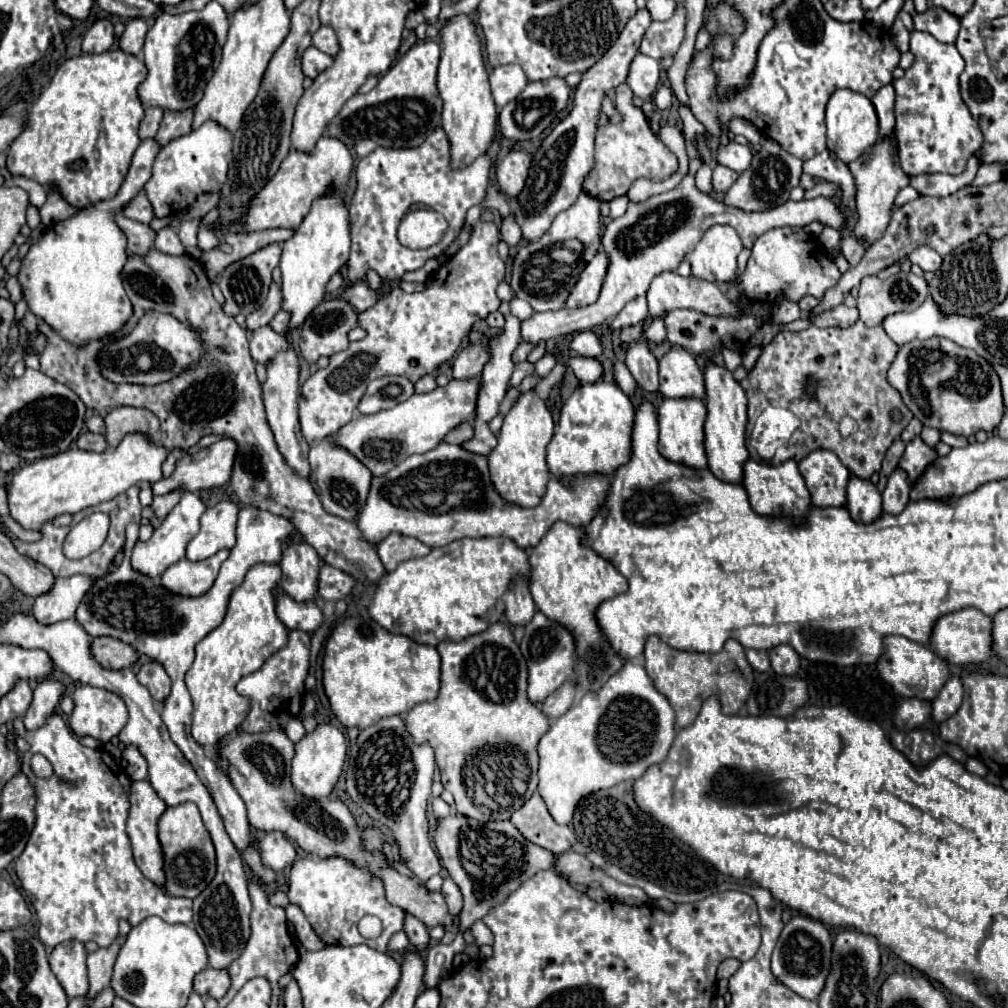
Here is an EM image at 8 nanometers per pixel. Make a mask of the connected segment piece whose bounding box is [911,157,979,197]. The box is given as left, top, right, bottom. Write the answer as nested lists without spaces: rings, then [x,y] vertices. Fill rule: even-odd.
[[[971,157],[967,161],[965,171],[959,175],[939,175],[939,173],[937,175],[915,175],[911,177],[911,183],[921,195],[947,197],[947,195],[953,195],[957,189],[967,187],[973,181],[977,169],[979,169],[979,161]]]

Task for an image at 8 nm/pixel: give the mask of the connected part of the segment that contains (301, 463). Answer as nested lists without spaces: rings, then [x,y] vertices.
[[[289,341],[289,349],[277,353],[277,357],[273,357],[273,361],[269,361],[269,365],[267,365],[267,379],[263,383],[263,401],[265,401],[265,409],[267,409],[267,421],[269,421],[269,427],[275,435],[275,443],[277,443],[281,455],[301,477],[309,477],[309,463],[307,463],[309,443],[301,435],[299,417],[297,417],[299,371],[301,371],[299,357]]]

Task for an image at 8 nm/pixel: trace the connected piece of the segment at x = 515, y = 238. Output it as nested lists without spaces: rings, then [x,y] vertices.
[[[509,215],[509,217],[503,219],[503,223],[501,223],[501,237],[509,245],[517,245],[521,241],[521,227],[517,225],[515,215]]]

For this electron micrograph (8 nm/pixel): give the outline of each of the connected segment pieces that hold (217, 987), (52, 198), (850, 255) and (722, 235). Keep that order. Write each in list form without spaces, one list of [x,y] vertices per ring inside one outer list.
[[[207,967],[201,973],[197,973],[193,979],[193,991],[197,995],[201,995],[203,999],[207,999],[207,997],[221,999],[227,993],[229,985],[231,985],[231,979],[225,969]]]
[[[49,187],[47,189],[47,201],[39,211],[41,211],[43,225],[49,227],[53,221],[65,221],[65,219],[73,217],[73,213],[77,213],[79,209],[69,205],[55,187]]]
[[[851,235],[851,237],[843,237],[843,241],[841,241],[841,249],[843,249],[843,255],[847,257],[847,261],[851,263],[851,267],[855,267],[855,265],[861,261],[863,253],[865,253],[865,245],[863,245],[863,241],[857,239],[855,235]]]
[[[715,225],[687,255],[687,261],[695,277],[723,285],[737,277],[737,255],[741,249],[741,239],[733,227]]]

